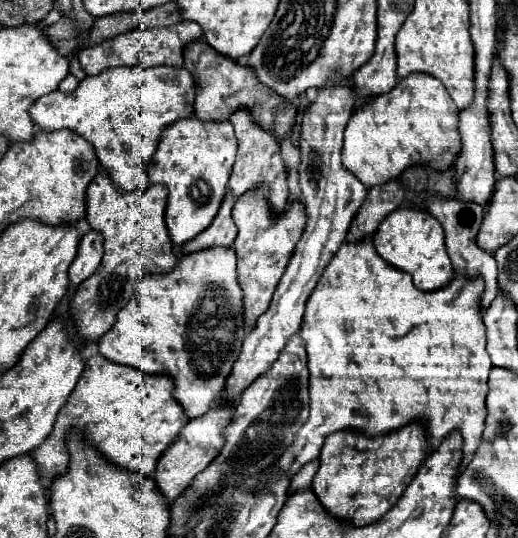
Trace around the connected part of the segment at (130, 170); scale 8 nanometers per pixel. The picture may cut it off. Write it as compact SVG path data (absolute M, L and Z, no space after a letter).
M114 67L86 77L72 93L54 91L40 97L30 109L34 125L52 133L70 129L94 145L96 157L120 193L148 187L146 169L162 131L194 109L194 79L184 67Z

